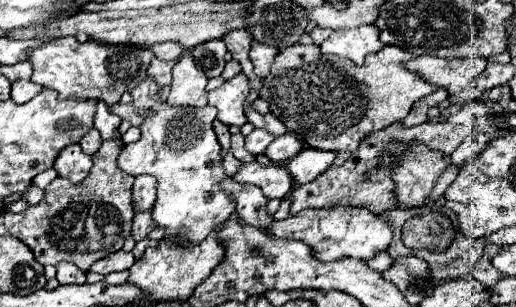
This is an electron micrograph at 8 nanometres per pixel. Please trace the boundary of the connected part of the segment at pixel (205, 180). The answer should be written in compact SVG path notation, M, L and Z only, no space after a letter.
M152 76L132 90L134 106L138 110L150 110L150 114L140 126L140 140L122 148L118 156L118 168L132 176L152 174L158 180L158 198L152 210L154 222L164 228L166 236L182 236L192 244L200 244L236 210L236 202L220 188L228 174L222 168L220 144L212 130L216 110L212 106L186 110L174 108L156 100L156 92L158 84Z

